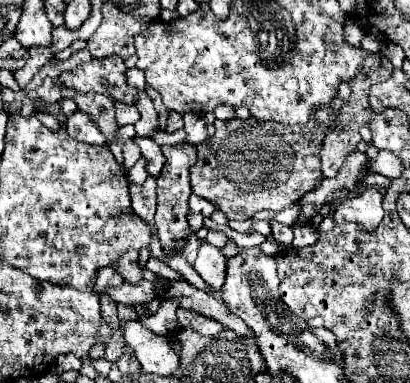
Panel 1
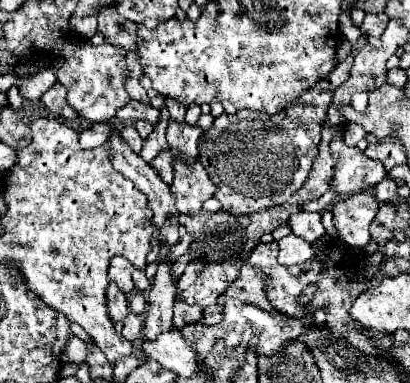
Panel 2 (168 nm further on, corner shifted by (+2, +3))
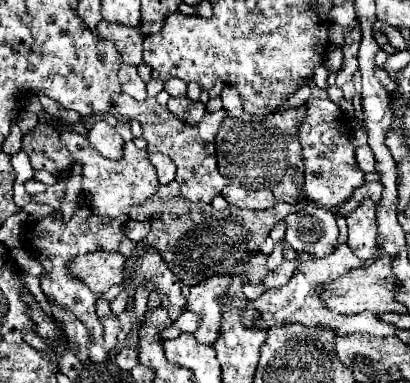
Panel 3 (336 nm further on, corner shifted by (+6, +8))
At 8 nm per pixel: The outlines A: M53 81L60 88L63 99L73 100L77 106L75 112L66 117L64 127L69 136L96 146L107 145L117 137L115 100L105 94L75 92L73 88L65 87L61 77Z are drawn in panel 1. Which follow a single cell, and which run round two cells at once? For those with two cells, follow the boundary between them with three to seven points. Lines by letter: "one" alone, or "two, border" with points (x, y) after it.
A: two, border (77, 109), (84, 111), (97, 124), (107, 143)

